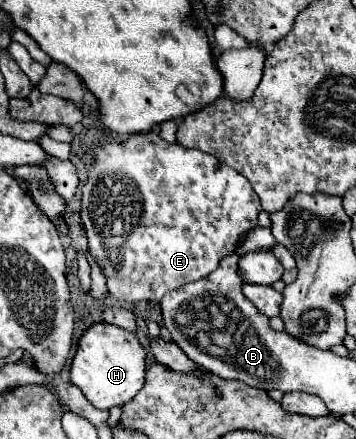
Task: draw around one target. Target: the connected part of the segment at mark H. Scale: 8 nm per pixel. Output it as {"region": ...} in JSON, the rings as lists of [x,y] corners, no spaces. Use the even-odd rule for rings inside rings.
{"region":[[[93,323],[79,339],[71,363],[71,383],[83,391],[87,401],[97,409],[111,409],[131,401],[145,381],[145,347],[133,331],[119,329],[111,323]]]}

